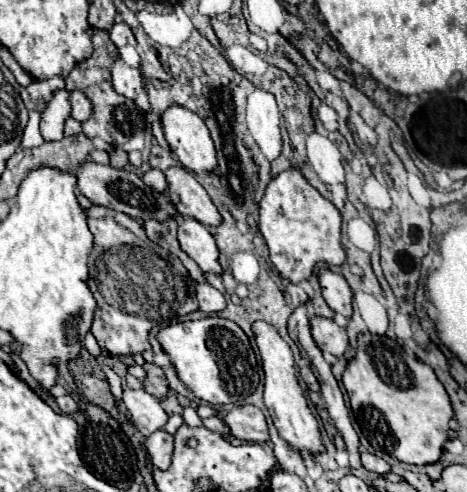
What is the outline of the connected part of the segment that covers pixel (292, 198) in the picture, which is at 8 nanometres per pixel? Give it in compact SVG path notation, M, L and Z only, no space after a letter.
M296 168L272 178L260 200L258 226L270 250L270 262L284 278L296 284L308 280L316 264L342 264L346 260L346 252L340 244L340 224L342 216L334 204L324 200Z

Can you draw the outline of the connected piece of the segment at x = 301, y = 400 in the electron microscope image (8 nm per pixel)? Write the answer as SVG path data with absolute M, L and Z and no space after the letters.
M256 320L252 324L252 332L262 356L262 368L264 368L264 404L272 416L272 422L278 430L278 434L296 450L304 448L308 452L320 452L324 450L322 440L320 440L320 430L318 430L318 422L312 414L312 410L308 408L306 396L296 380L296 372L294 372L294 358L292 358L292 350L286 344L286 340L276 332L276 328L272 328L272 324Z

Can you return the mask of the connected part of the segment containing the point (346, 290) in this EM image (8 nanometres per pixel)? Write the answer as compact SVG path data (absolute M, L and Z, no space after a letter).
M320 268L318 282L320 282L326 304L334 312L350 318L352 316L352 290L350 290L348 282L344 280L344 276L332 272L330 268Z

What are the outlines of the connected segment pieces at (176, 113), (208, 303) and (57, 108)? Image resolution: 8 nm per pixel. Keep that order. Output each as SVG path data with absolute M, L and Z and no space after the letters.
M178 104L162 112L166 142L178 162L192 172L212 172L216 168L216 150L202 118Z
M206 282L196 284L196 298L198 298L200 310L204 310L204 312L220 312L226 308L224 294Z
M60 90L54 94L52 102L46 106L42 112L40 120L40 134L46 142L52 140L62 140L64 138L64 120L70 116L70 102L68 102L68 92Z

